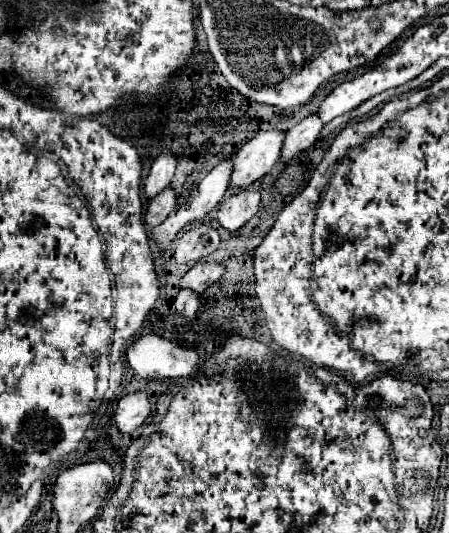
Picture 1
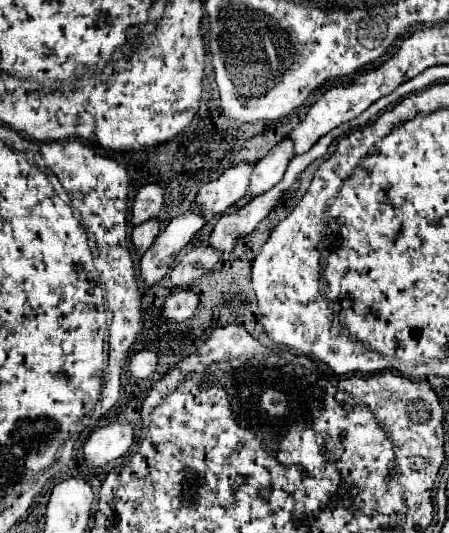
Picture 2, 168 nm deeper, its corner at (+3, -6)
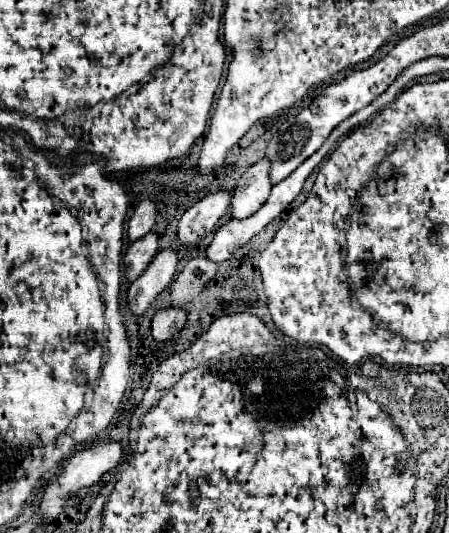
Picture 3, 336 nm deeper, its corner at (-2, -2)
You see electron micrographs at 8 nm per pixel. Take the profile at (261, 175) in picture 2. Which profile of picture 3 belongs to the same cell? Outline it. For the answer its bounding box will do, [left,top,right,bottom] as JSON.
[231,158,271,220]

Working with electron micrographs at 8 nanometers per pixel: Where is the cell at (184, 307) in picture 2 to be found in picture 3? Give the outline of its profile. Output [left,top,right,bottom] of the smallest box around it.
[151,308,187,342]

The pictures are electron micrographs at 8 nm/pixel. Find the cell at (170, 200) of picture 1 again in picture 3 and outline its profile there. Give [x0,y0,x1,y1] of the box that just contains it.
[123,232,159,284]

